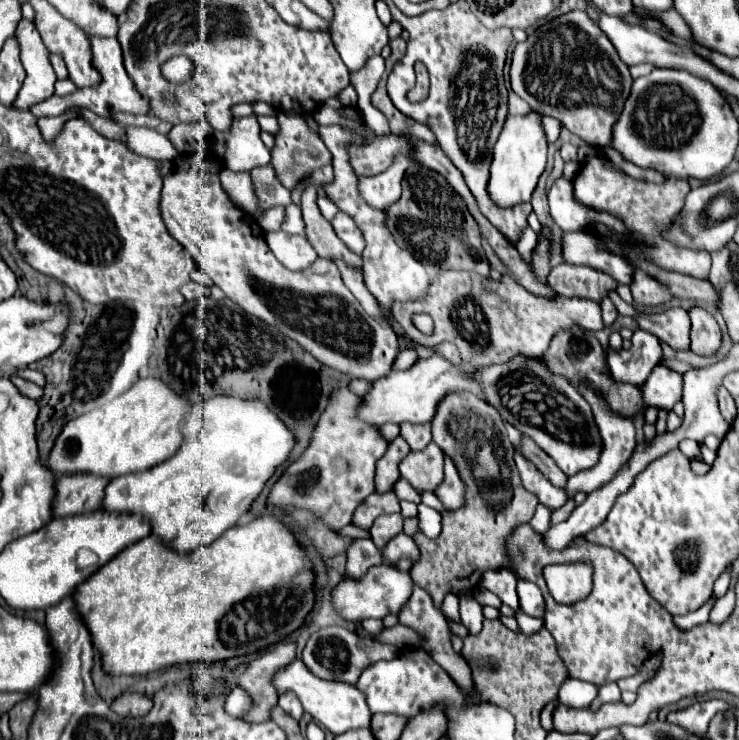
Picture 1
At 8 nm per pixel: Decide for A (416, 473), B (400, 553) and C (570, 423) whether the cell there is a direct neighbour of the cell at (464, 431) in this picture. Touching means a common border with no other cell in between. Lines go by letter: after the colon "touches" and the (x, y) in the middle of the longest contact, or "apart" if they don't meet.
A: touches (439, 447)
B: touches (419, 551)
C: touches (495, 409)

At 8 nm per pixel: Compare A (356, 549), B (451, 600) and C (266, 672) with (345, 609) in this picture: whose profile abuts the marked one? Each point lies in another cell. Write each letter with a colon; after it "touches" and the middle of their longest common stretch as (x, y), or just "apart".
A: touches (364, 573)
B: apart
C: apart

